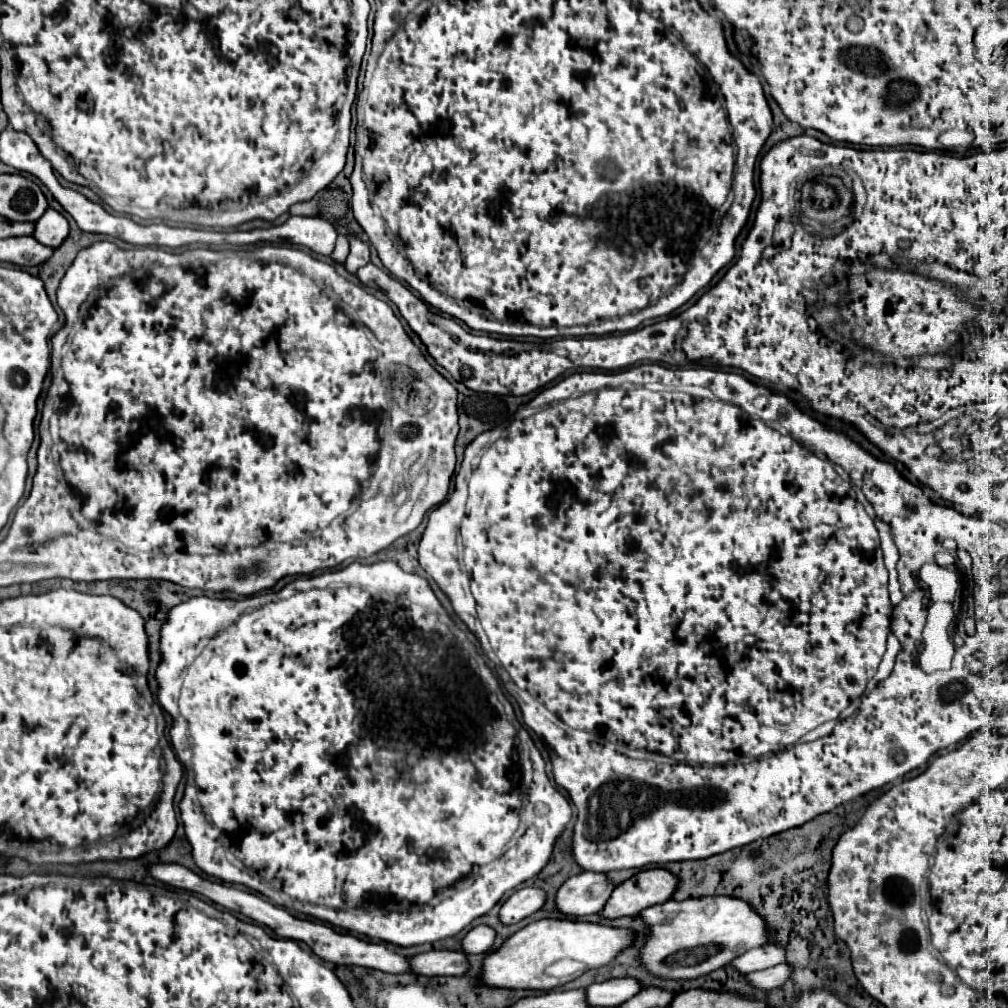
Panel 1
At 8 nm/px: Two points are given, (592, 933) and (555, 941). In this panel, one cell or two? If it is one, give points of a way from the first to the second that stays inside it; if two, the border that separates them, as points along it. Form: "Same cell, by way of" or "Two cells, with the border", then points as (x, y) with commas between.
Same cell, by way of (558, 952)

